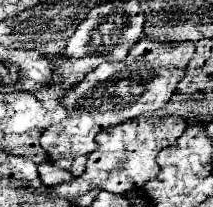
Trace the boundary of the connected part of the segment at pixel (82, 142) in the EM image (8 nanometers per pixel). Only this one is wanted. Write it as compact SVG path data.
M142 38L122 62L106 62L88 72L82 82L64 90L60 104L66 108L66 118L48 130L42 130L40 146L52 160L76 158L96 150L96 134L136 118L144 112L160 110L176 92L176 84L184 78L184 70L196 54L194 42L160 42Z

